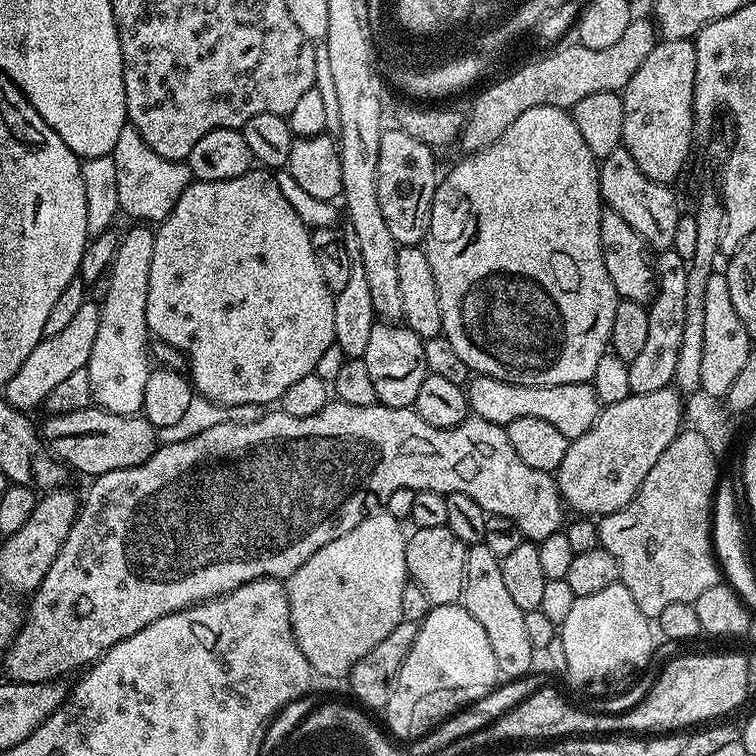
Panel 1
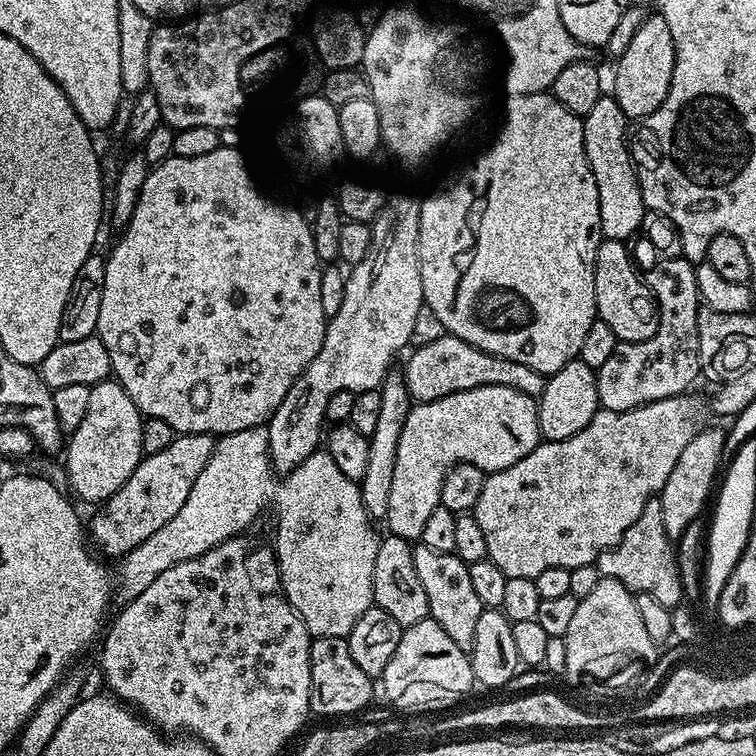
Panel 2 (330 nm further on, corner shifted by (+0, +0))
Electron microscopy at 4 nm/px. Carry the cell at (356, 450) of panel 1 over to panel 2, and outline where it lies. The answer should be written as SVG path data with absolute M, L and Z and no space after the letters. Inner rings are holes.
M685 394L662 398L658 402L643 404L640 408L626 410L625 412L615 412L614 410L601 408L600 411L594 414L590 426L586 426L586 430L578 430L578 434L574 434L574 438L544 440L530 454L526 454L526 458L514 462L514 466L485 475L482 495L478 498L474 515L478 526L482 526L482 534L486 534L488 559L492 560L494 566L498 566L498 570L502 570L502 574L506 574L508 578L530 578L535 580L538 574L542 574L542 570L550 570L550 566L573 569L578 566L595 564L596 559L606 550L618 546L618 542L622 542L622 534L626 534L626 530L630 530L630 526L634 526L634 522L638 522L638 514L642 514L642 510L647 506L648 501L653 499L666 486L666 478L670 478L670 470L674 470L674 465L678 463L678 457L682 455L682 450L686 450L690 438L694 438L701 428L709 423L710 408L705 397L703 400L700 396L692 395Z

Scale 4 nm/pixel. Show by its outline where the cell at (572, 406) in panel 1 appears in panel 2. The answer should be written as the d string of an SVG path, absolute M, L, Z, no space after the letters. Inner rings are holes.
M445 334L438 338L438 342L419 345L415 351L402 375L408 383L408 392L413 401L421 404L429 404L462 390L474 390L478 386L510 386L510 390L518 390L537 398L544 389L546 377L538 370L530 370L530 366L522 366L522 362L510 362L510 358L486 354L478 350L478 346L470 346L470 342L462 342L462 338L457 336Z

